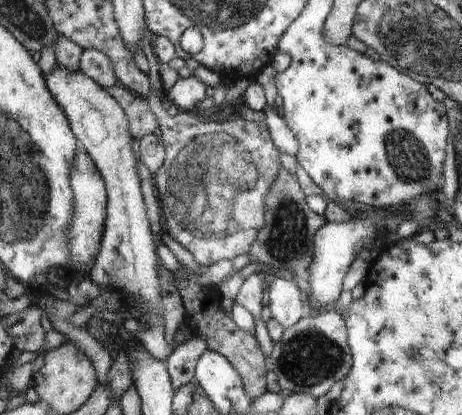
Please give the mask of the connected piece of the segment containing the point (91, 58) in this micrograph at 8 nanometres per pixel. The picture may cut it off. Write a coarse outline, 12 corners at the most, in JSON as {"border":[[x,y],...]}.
{"border":[[82,52],[79,69],[104,88],[119,84],[110,58]]}

